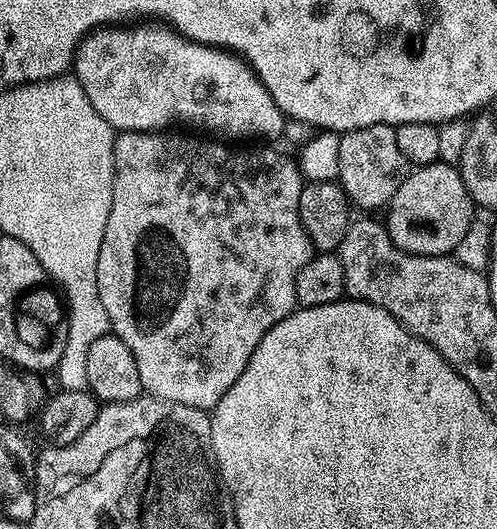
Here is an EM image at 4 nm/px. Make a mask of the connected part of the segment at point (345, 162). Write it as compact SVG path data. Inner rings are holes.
M366 126L356 130L345 130L339 134L339 173L337 181L342 186L348 199L355 202L363 209L363 212L375 212L378 208L386 207L392 196L397 192L397 188L403 183L404 178L409 173L409 163L405 156L401 156L401 148L397 148L397 138L395 127L393 126Z

